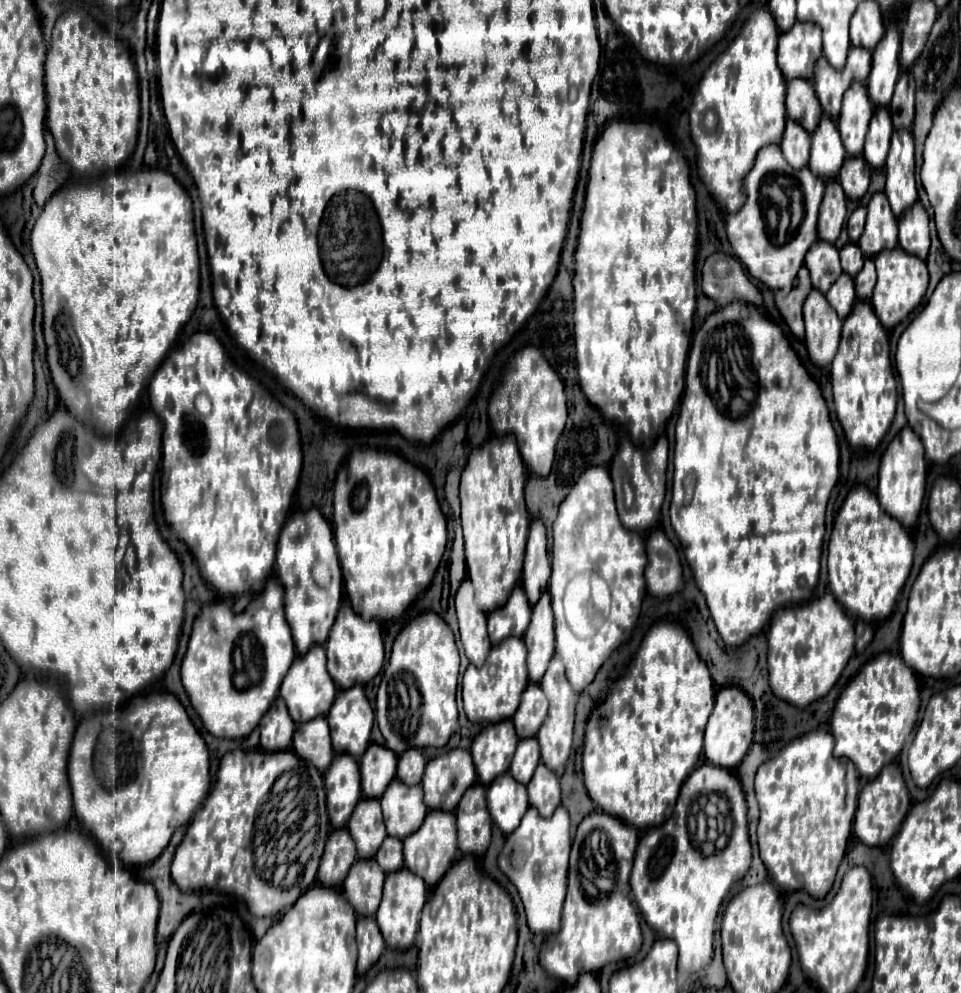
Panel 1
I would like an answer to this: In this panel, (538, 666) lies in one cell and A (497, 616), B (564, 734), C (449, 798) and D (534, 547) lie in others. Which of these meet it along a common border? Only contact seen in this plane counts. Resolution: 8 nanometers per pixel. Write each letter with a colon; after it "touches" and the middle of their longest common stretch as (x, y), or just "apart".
A: touches (529, 621)
B: touches (546, 669)
C: apart
D: touches (539, 598)

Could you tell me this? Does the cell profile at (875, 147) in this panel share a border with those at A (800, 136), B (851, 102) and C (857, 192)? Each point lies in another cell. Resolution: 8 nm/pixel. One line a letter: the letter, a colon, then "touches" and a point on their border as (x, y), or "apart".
A: apart
B: touches (867, 130)
C: touches (867, 163)

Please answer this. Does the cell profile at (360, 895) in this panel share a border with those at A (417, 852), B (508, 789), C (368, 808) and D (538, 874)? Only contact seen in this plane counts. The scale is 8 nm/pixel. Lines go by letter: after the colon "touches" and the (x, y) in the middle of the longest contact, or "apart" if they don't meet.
A: apart
B: apart
C: touches (365, 859)
D: apart

